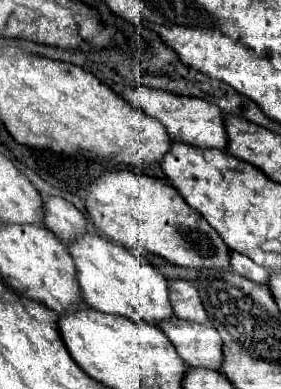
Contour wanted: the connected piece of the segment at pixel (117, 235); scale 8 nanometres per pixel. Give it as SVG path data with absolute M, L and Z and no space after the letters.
M118 170L108 172L100 178L96 178L86 188L86 210L96 224L96 228L108 236L110 240L122 244L128 250L136 252L150 252L156 256L166 258L172 264L178 266L192 266L192 268L228 268L230 266L230 248L224 244L224 240L218 236L218 232L194 210L186 204L186 200L180 196L180 192L170 186L164 180L140 176L130 170Z

